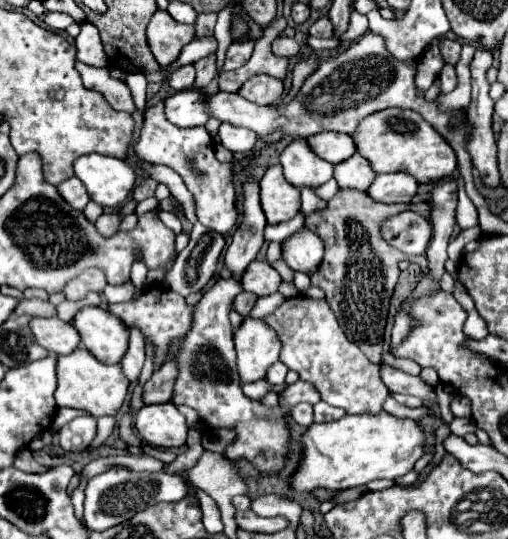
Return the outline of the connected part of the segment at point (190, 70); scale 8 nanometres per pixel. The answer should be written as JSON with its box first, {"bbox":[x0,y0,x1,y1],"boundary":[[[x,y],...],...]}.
{"bbox":[169,64,195,90],"boundary":[[[191,64],[189,66],[181,66],[169,78],[169,86],[173,90],[187,90],[187,88],[193,86],[193,82],[195,82],[195,68]]]}

